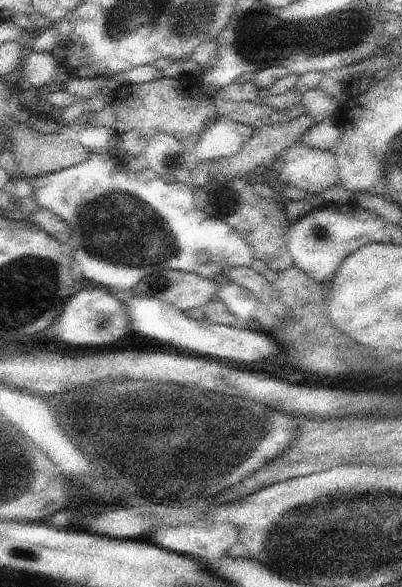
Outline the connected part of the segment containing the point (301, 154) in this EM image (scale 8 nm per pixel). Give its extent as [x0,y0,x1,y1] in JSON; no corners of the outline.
[272,142,340,196]

